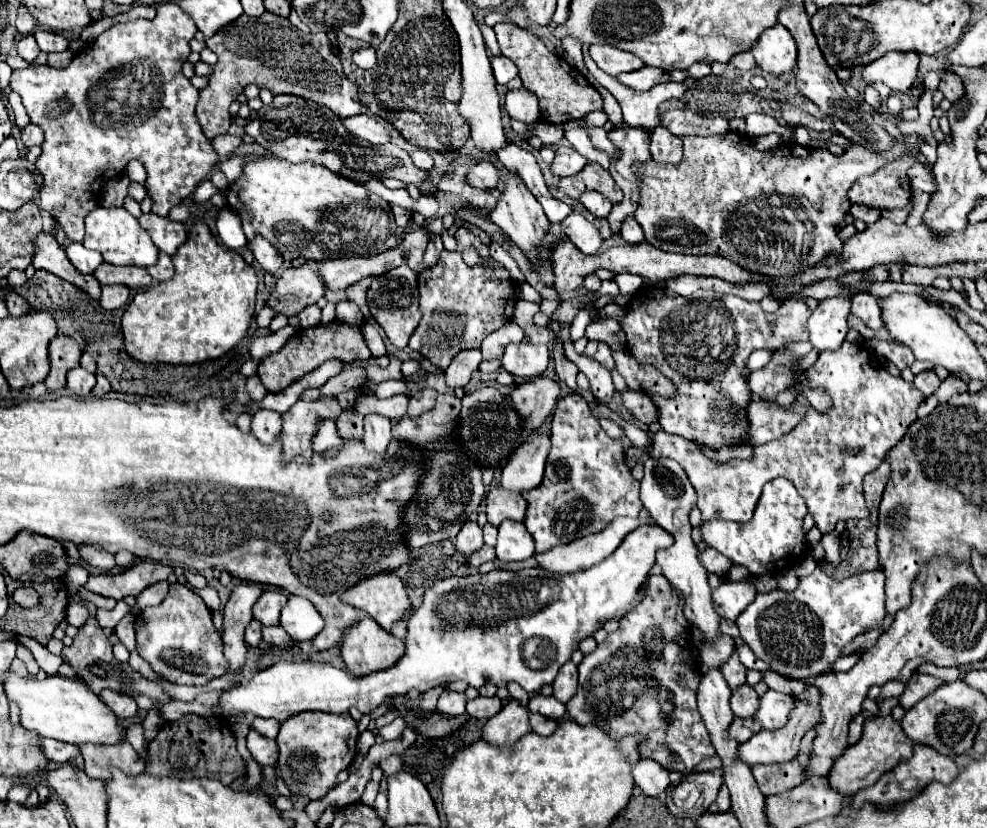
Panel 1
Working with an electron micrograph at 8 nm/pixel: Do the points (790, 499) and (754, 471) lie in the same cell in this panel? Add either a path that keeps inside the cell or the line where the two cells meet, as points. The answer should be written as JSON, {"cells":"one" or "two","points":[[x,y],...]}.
{"cells":"two","points":[[702,524],[716,520],[736,521],[737,523],[750,521],[753,518],[763,487],[769,481],[776,478],[789,479],[807,504],[808,513]]}

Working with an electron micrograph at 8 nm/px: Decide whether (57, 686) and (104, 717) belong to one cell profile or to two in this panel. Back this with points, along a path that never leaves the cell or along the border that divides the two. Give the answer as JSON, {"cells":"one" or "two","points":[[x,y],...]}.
{"cells":"one","points":[[71,712]]}

